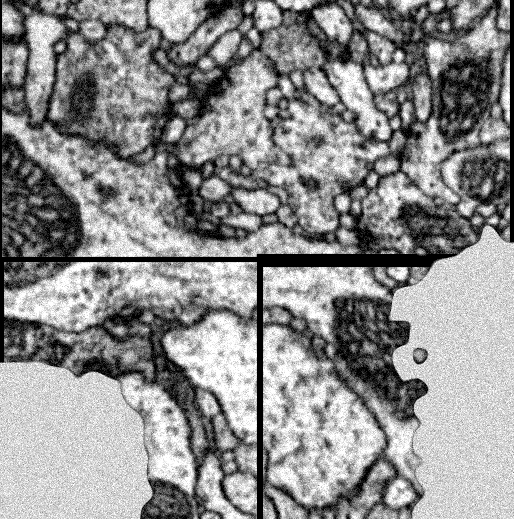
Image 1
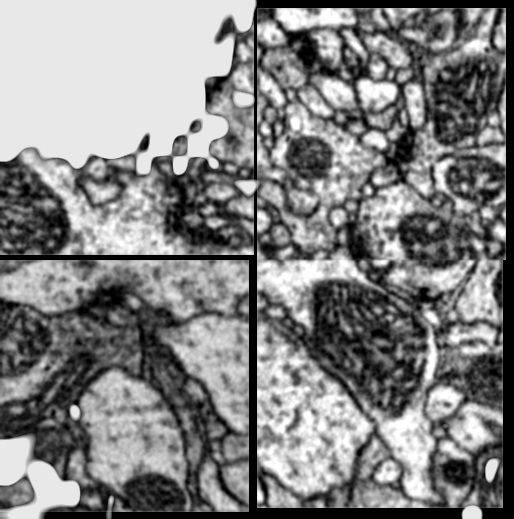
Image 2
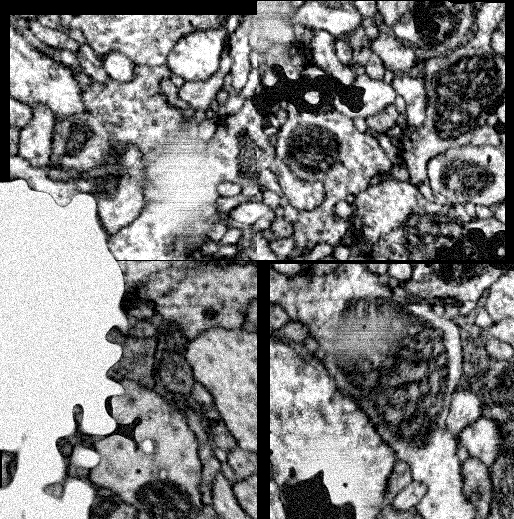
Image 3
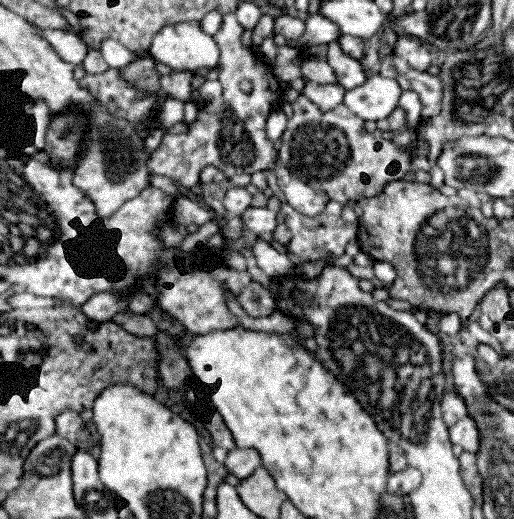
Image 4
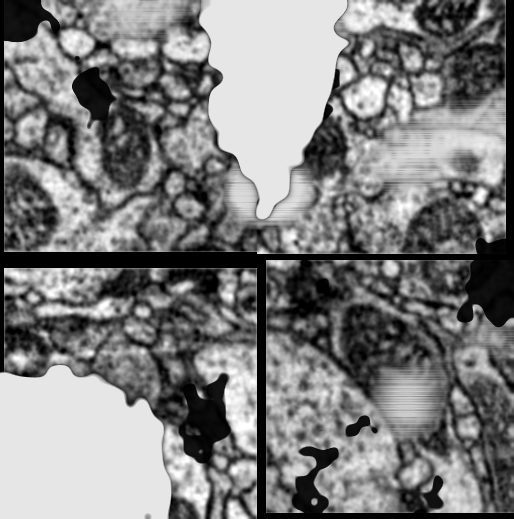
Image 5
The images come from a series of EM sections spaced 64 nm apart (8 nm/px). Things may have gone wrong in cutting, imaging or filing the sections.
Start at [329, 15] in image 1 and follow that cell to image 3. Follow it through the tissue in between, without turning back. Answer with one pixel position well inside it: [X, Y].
[323, 54]

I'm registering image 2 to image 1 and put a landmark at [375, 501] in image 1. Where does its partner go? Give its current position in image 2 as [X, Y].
[362, 481]

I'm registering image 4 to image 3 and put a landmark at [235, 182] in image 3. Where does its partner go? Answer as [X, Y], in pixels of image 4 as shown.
[221, 167]

